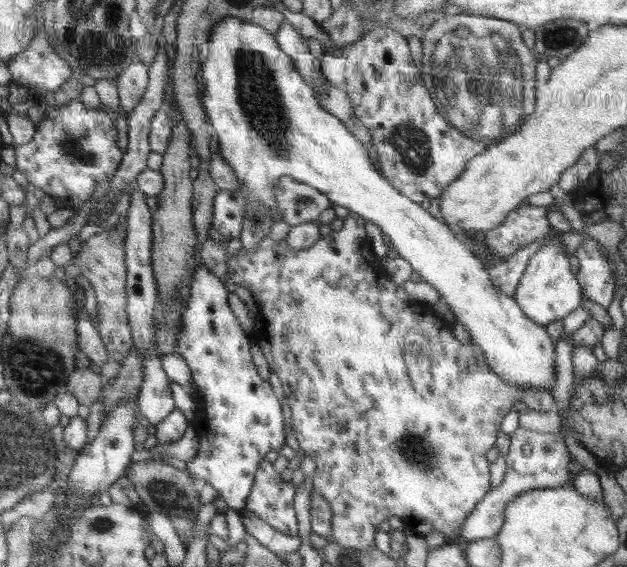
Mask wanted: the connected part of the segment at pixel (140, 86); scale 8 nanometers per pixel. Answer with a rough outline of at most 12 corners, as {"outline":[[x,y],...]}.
{"outline":[[126,66],[117,77],[118,128],[126,147],[126,118],[149,83],[149,67]]}

